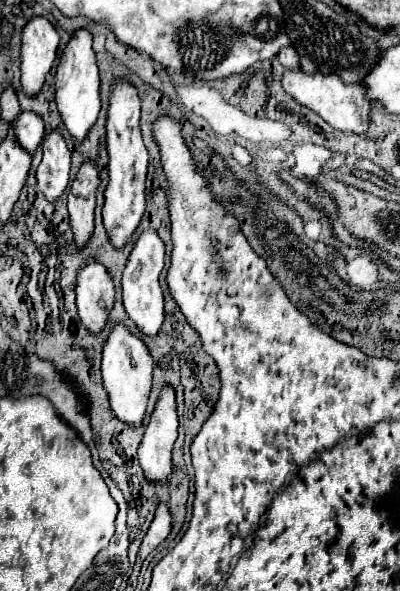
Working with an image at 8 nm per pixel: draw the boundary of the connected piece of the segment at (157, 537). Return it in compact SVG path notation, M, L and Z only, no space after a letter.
M160 503L156 507L156 513L154 513L154 519L152 519L152 525L140 545L140 551L138 551L138 559L136 559L136 571L142 567L144 559L170 535L170 509L168 509L168 503Z

